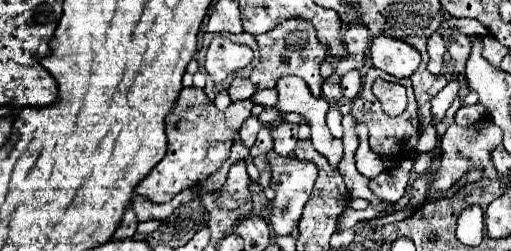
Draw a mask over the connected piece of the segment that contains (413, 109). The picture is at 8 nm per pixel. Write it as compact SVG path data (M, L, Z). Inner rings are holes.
M368 79L368 83L366 83L364 89L362 89L362 93L360 93L360 95L354 99L354 103L352 103L352 115L354 115L358 121L362 121L362 123L368 125L368 129L370 129L370 149L372 149L374 153L378 153L380 157L404 157L404 155L408 155L408 151L416 149L416 145L408 145L408 143L412 143L414 139L418 139L418 128L420 128L418 105L416 99L414 99L414 91L412 91L410 79L402 79L400 85L404 85L404 87L408 89L408 107L406 107L406 111L404 111L402 115L398 115L398 117L388 117L388 115L384 115L384 111L380 109L380 101L378 101L378 99L374 97L374 93L372 93L372 79ZM364 101L372 101L374 105L372 105L368 111L364 111L364 109L362 109L362 103L364 103Z

